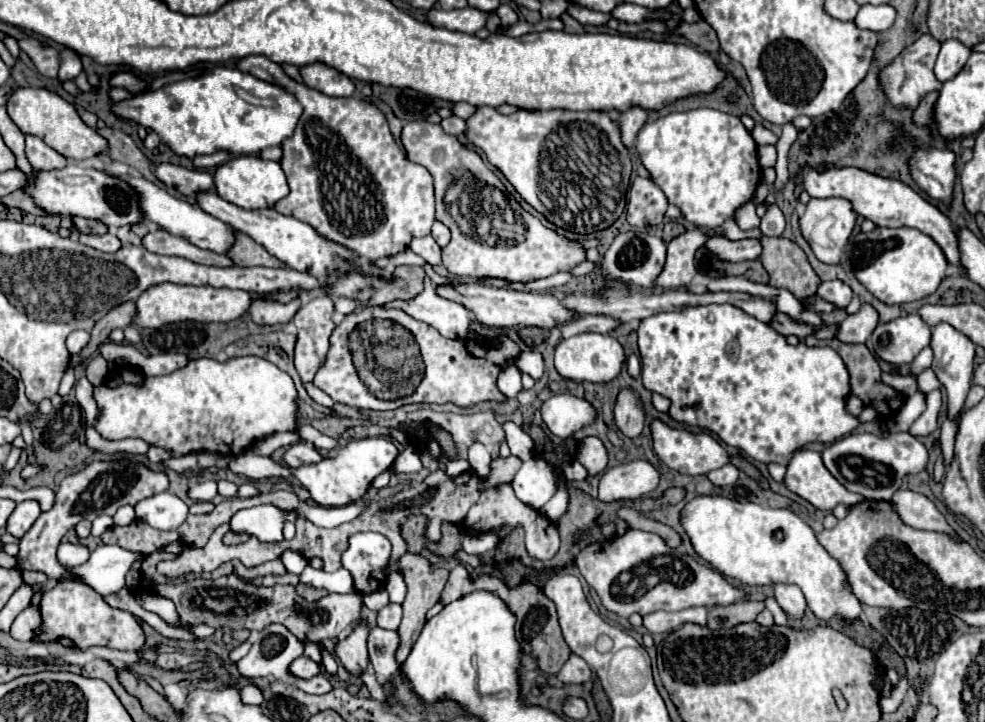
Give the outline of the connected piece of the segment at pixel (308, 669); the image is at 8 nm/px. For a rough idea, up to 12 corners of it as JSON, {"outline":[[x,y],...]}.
{"outline":[[298,657],[290,673],[310,679],[320,673],[320,665],[308,657]]}

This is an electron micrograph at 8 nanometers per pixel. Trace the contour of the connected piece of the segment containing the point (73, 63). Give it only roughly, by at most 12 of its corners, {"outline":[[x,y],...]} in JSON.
{"outline":[[72,49],[60,51],[58,81],[74,81],[82,61]]}

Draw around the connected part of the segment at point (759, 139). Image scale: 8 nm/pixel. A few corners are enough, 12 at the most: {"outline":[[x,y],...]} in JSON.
{"outline":[[762,125],[754,127],[756,145],[776,145],[778,135]]}

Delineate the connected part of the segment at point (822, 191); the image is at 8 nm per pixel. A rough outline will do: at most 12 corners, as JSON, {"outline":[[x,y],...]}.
{"outline":[[806,167],[810,197],[848,199],[876,227],[914,227],[960,273],[950,219],[902,181]]}

